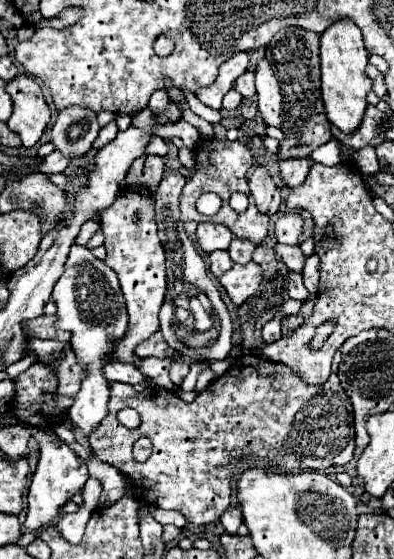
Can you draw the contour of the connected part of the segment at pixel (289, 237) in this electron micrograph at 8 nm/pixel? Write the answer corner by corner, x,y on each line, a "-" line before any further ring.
284,215
282,219
276,221
274,229
276,229
278,243
298,245
300,235
302,235
302,217
300,215

